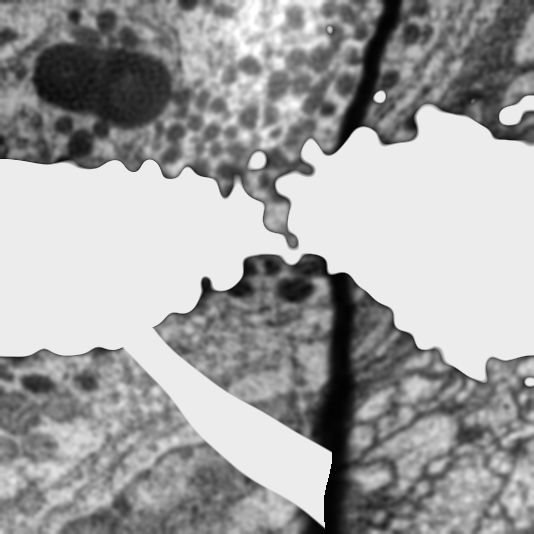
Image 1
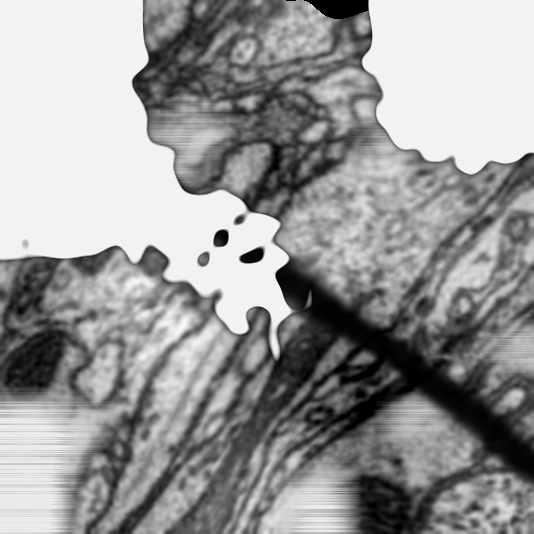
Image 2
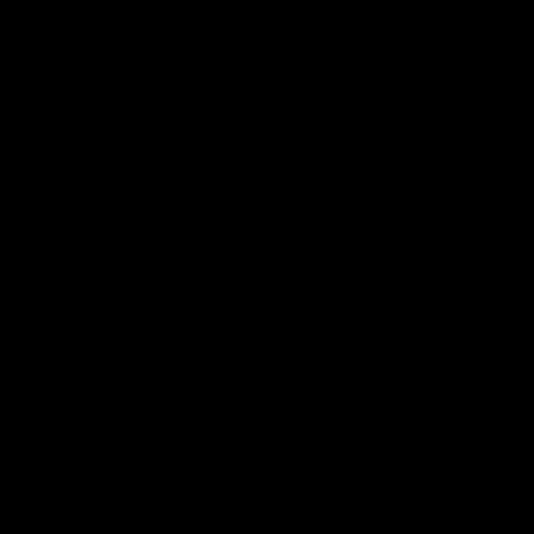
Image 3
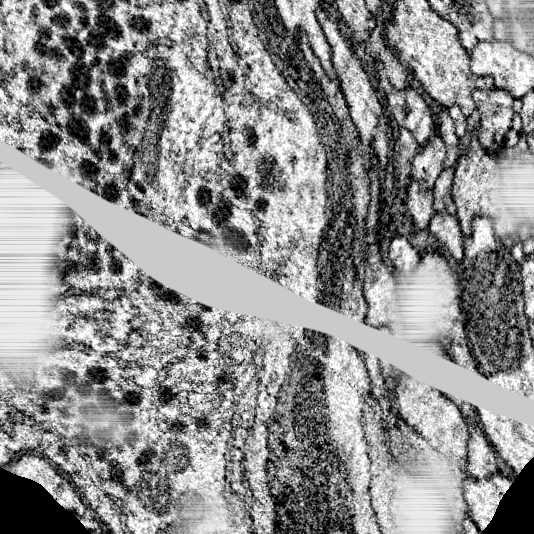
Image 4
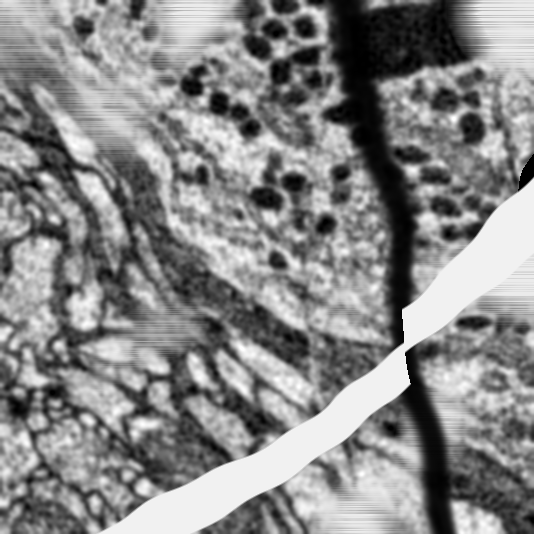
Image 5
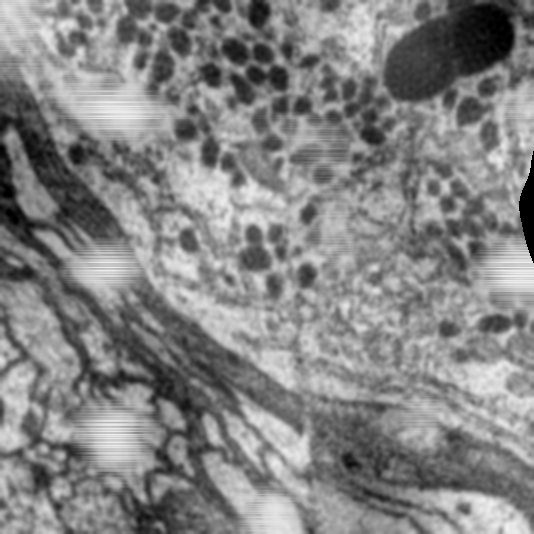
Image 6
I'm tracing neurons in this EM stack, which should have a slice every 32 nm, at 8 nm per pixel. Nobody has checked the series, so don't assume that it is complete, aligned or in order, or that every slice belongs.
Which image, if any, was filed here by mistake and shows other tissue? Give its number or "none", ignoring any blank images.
2

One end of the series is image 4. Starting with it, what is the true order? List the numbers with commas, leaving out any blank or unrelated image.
4, 1, 6, 5

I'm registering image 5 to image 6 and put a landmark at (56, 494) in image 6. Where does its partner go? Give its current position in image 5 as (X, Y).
(35, 428)

